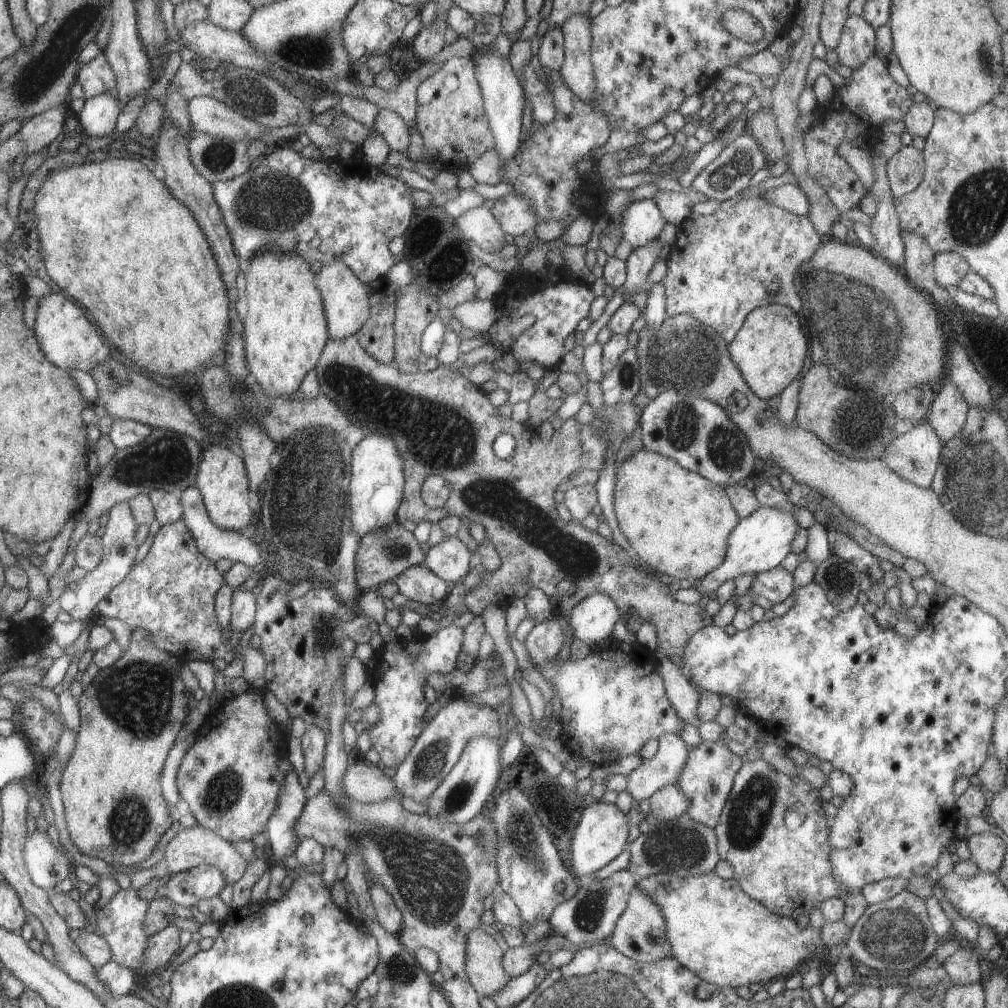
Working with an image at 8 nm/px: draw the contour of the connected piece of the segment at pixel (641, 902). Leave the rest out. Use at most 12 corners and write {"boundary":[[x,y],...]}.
{"boundary":[[638,885],[608,941],[636,962],[673,956],[663,912]]}

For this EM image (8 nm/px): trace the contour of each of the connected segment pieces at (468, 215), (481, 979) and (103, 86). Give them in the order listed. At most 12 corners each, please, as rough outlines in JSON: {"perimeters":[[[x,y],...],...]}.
{"perimeters":[[[485,205],[454,220],[463,236],[486,252],[506,245],[505,232]],[[482,926],[468,932],[466,974],[480,998],[511,979]],[[103,50],[79,65],[76,82],[84,100],[106,93],[116,98],[117,78]]]}

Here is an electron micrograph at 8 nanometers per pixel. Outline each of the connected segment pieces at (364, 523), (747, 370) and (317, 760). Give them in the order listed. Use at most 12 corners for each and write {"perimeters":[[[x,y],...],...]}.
{"perimeters":[[[393,439],[352,451],[351,529],[364,541],[397,518],[405,487]],[[789,306],[755,308],[729,344],[741,375],[775,402],[810,364]],[[307,727],[300,744],[311,779],[323,770],[327,734]]]}

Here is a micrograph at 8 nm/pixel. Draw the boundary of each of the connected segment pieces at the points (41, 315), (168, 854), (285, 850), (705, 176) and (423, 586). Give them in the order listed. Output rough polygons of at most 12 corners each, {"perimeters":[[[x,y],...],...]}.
{"perimeters":[[[70,298],[39,299],[33,331],[62,370],[111,356],[94,324]],[[196,825],[181,829],[164,854],[170,874],[218,867],[227,882],[246,872],[234,843]],[[296,769],[284,777],[265,830],[281,863],[294,849],[294,823],[307,801]],[[751,132],[695,176],[692,190],[736,197],[768,161]],[[423,564],[401,572],[396,586],[426,606],[440,602],[452,584]]]}

